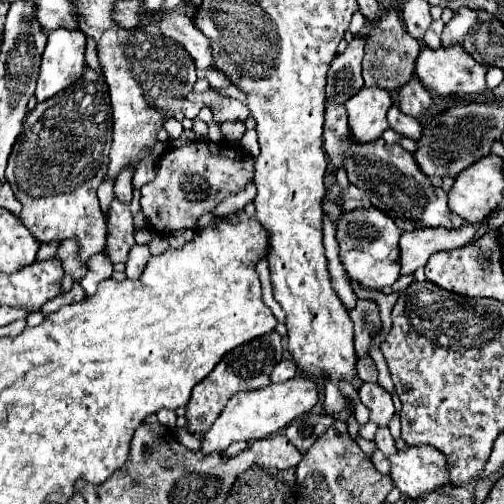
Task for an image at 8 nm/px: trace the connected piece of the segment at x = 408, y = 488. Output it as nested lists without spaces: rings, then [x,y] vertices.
[[[427,444],[399,450],[389,462],[393,484],[411,500],[423,498],[451,482],[445,456]]]

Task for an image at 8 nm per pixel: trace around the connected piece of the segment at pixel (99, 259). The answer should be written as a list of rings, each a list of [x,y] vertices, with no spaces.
[[[95,254],[89,260],[89,270],[87,270],[85,278],[81,278],[81,282],[79,282],[85,290],[85,296],[93,296],[99,282],[103,282],[105,278],[111,278],[111,274],[113,274],[111,260],[105,254]]]

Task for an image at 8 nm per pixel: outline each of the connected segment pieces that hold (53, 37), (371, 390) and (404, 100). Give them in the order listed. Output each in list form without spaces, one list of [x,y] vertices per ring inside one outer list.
[[[57,28],[49,32],[49,44],[41,58],[37,78],[37,102],[43,102],[73,84],[85,66],[85,34],[81,30]]]
[[[363,384],[359,388],[359,398],[371,410],[371,420],[379,428],[389,426],[389,422],[391,422],[391,418],[395,414],[393,400],[391,400],[389,392],[385,392],[379,384]]]
[[[411,80],[407,82],[401,90],[399,90],[399,108],[403,114],[413,116],[417,120],[423,118],[423,114],[427,112],[427,108],[433,104],[429,92],[423,88],[423,84],[419,80]]]

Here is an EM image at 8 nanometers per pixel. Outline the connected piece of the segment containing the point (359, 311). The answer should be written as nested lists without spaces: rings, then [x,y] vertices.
[[[357,300],[357,306],[349,312],[349,318],[355,324],[355,350],[359,358],[369,356],[373,336],[381,332],[379,308],[373,300]]]

